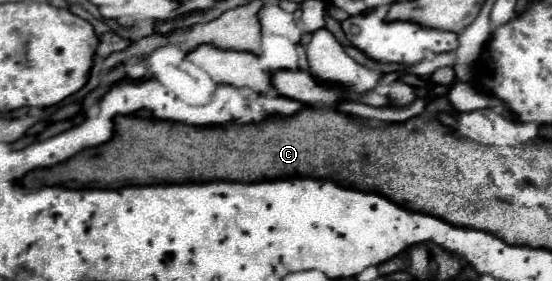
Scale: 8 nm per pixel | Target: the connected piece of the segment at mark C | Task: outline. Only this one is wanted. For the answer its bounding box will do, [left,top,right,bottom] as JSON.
[18,106,518,214]

